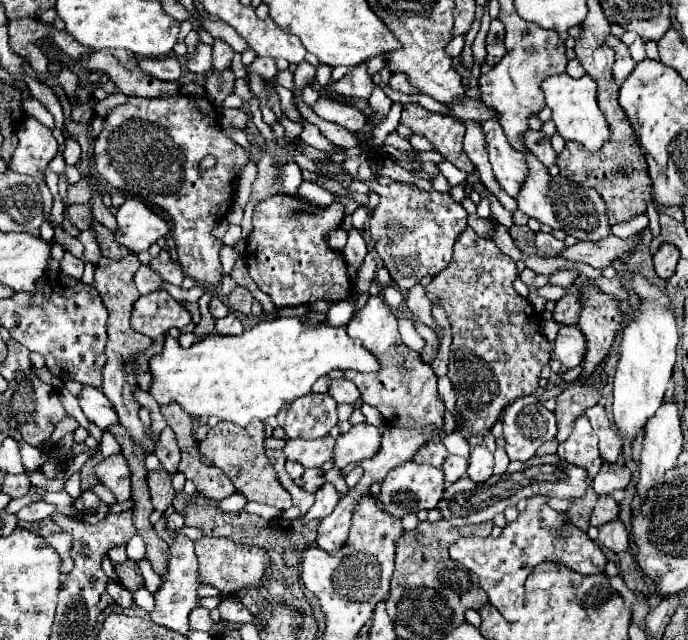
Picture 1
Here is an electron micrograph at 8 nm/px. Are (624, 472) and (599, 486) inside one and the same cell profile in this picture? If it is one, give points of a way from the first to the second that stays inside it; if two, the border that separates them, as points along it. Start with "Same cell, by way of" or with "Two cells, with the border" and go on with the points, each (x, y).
Same cell, by way of (612, 482)

